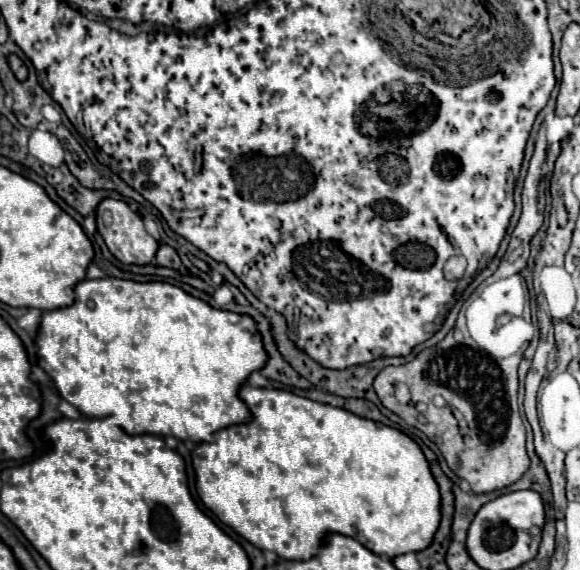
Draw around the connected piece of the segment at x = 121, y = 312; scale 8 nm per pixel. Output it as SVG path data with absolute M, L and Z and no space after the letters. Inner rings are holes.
M102 278L102 280L82 280L76 284L74 288L76 292L76 300L72 306L68 308L58 308L52 312L44 312L42 314L42 322L40 322L40 332L36 336L36 344L38 344L38 358L40 358L40 366L44 368L44 372L54 380L56 388L60 390L60 396L70 402L72 406L76 406L84 416L92 416L92 418L104 418L104 416L120 416L124 420L124 430L132 432L132 434L156 434L156 436L174 436L180 440L192 440L192 442L208 442L218 430L224 430L228 426L234 424L244 424L248 420L252 420L250 408L246 406L246 402L240 400L238 390L246 384L248 376L256 370L262 370L268 362L268 354L264 350L262 344L262 336L256 328L256 322L250 316L242 316L242 314L234 314L228 310L218 310L212 308L208 302L198 300L194 296L190 296L188 292L184 292L178 286L172 286L168 282L132 282L132 280L120 280L120 278ZM88 300L94 300L96 308L90 310L86 306Z

